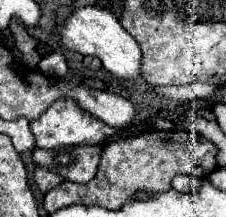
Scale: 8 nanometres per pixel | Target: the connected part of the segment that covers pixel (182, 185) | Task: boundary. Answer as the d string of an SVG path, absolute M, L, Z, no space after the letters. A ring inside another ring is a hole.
M177 175L172 180L172 187L180 192L194 192L194 188L191 184L191 176L188 175Z

